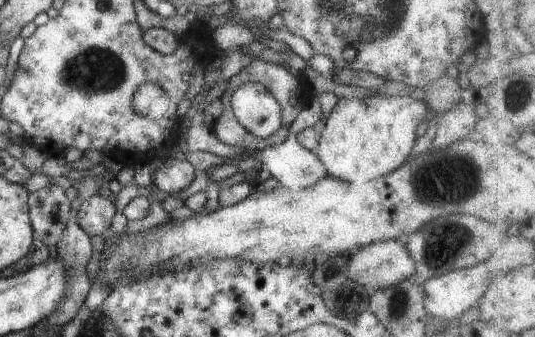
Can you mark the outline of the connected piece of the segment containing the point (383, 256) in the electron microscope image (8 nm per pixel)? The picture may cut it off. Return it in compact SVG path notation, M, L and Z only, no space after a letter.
M381 240L349 256L348 279L374 292L414 278L415 260L399 240Z

